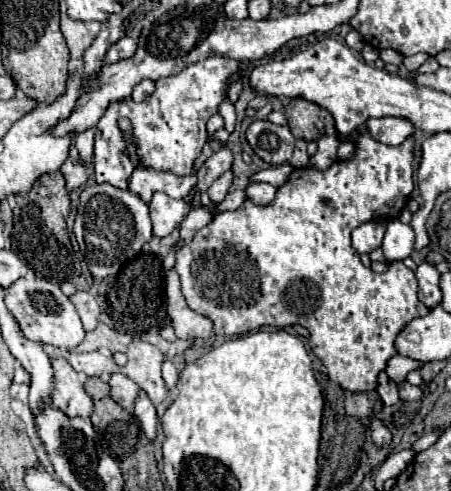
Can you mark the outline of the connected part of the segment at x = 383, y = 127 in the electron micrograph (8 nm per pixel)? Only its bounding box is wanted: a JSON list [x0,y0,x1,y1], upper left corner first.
[351,116,415,146]

